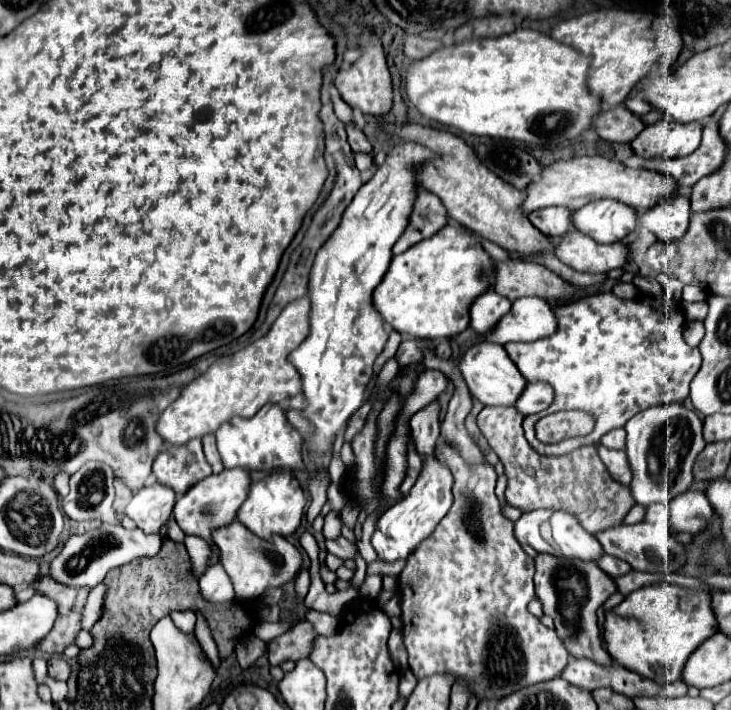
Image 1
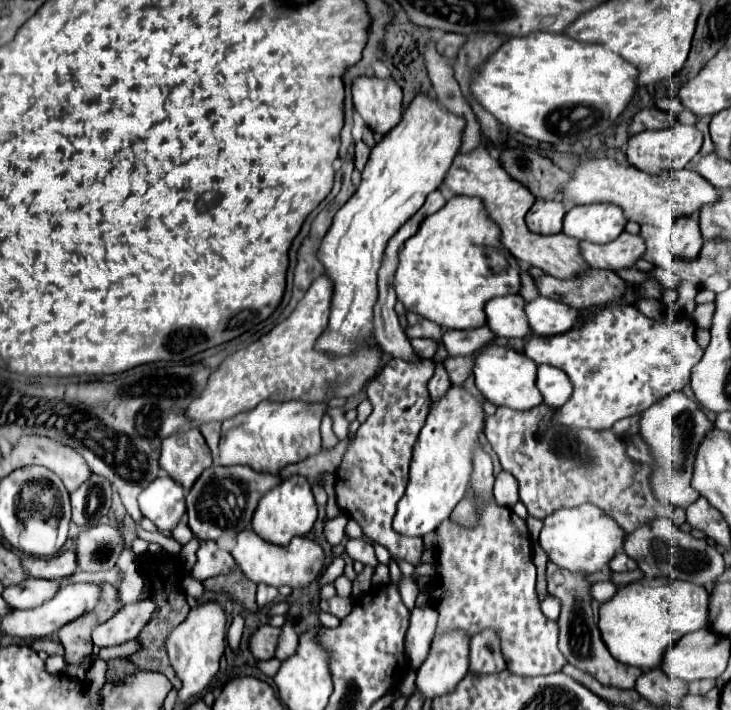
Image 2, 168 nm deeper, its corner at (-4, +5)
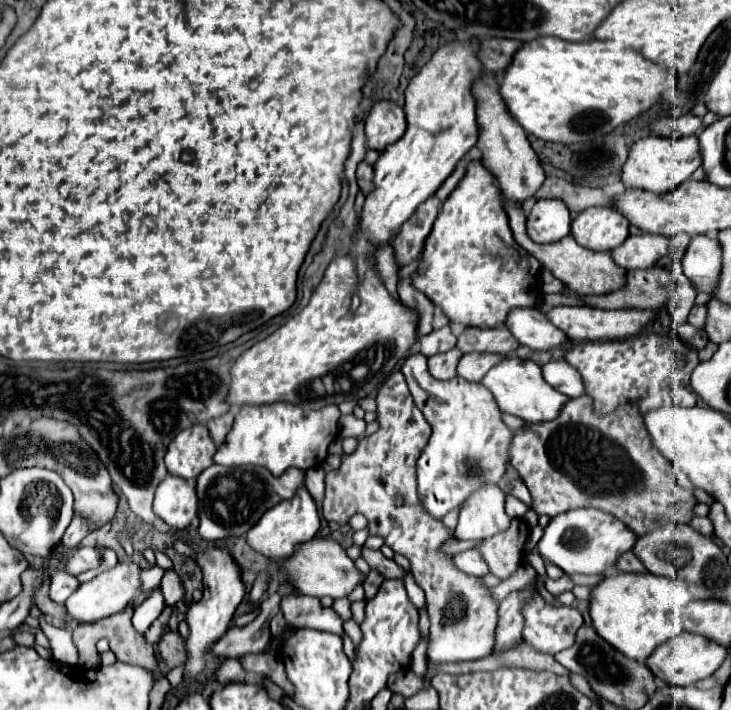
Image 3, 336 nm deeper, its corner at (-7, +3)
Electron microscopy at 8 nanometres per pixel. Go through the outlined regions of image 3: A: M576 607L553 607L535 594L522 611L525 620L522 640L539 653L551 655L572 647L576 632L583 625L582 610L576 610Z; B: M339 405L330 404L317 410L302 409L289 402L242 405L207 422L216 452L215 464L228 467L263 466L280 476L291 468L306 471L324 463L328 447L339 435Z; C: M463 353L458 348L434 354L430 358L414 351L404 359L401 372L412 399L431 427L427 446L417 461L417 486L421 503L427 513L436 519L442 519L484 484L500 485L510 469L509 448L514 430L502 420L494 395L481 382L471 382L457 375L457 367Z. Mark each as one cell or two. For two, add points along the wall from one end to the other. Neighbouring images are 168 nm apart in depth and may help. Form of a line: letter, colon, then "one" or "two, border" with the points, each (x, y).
A: one
B: two, border (234, 410), (233, 421), (222, 441), (216, 446)
C: two, border (427, 358), (427, 368), (434, 377), (443, 380), (456, 375)

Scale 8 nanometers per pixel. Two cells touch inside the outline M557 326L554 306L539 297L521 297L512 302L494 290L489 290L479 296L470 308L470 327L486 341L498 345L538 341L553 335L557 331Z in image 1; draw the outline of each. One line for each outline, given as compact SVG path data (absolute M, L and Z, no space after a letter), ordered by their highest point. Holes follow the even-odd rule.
M489 290L471 304L470 327L482 338L495 330L497 322L509 313L512 301Z
M521 297L512 302L509 313L497 322L486 341L506 345L509 342L533 342L557 331L554 306L539 297Z

